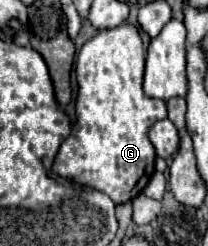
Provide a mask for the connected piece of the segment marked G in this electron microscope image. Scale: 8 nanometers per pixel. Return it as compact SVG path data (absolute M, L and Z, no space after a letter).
M131 24L99 30L83 44L75 64L77 120L53 162L57 176L105 192L115 204L143 192L155 172L155 148L147 132L157 120L167 118L165 102L143 94L143 68L145 48L139 30Z

